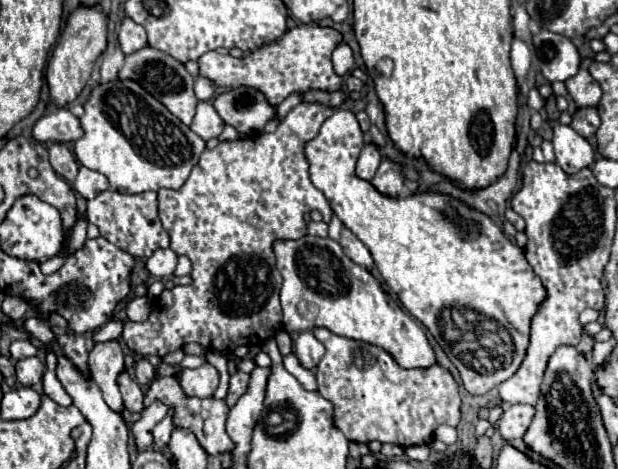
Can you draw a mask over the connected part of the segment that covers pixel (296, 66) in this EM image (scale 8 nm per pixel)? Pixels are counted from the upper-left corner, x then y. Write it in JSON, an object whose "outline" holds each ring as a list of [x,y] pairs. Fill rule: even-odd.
{"outline":[[[300,24],[288,30],[282,38],[262,48],[248,52],[242,58],[222,56],[218,52],[206,52],[200,60],[200,76],[210,78],[216,86],[252,86],[262,94],[292,94],[306,90],[340,90],[342,78],[332,68],[332,50],[342,42],[342,36],[334,28],[322,28],[312,24]]]}

